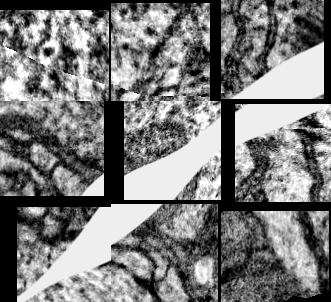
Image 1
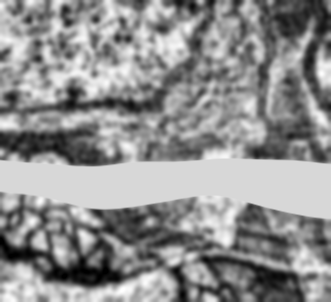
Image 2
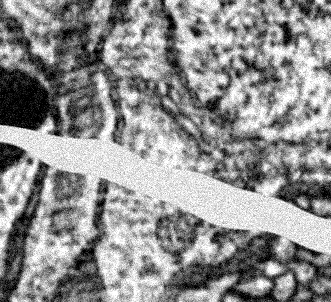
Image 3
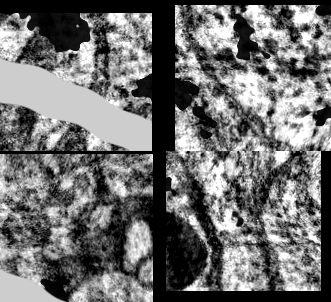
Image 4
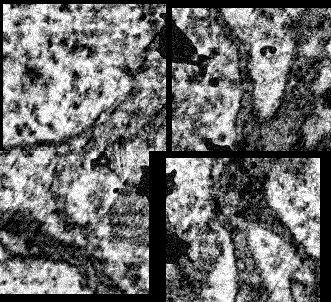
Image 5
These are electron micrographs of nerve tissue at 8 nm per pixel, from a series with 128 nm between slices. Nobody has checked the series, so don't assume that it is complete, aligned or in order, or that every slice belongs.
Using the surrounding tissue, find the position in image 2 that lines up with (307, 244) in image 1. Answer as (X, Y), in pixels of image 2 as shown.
(330, 257)

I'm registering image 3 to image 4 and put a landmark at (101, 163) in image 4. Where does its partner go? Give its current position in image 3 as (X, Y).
(269, 161)

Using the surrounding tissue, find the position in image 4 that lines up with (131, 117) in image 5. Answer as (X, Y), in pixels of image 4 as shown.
(231, 124)

